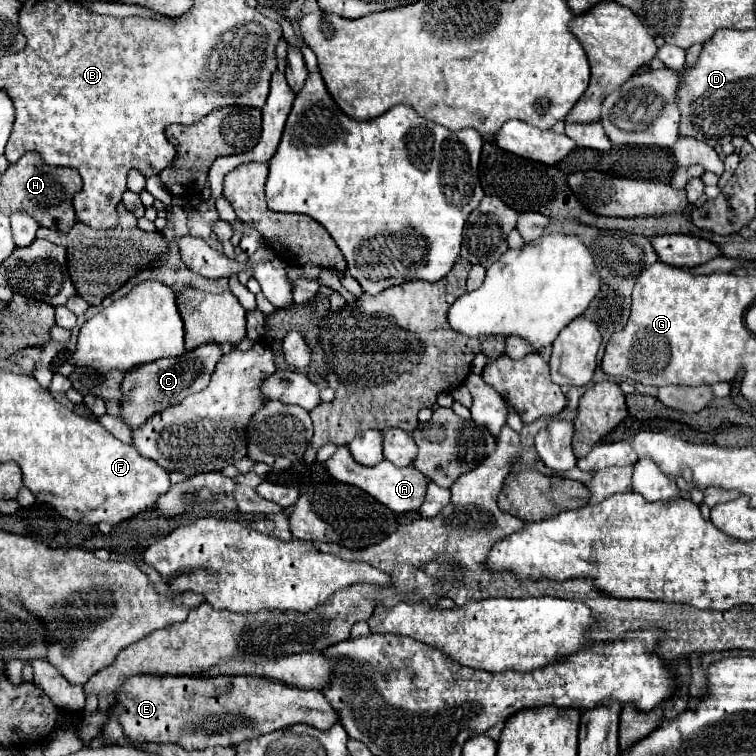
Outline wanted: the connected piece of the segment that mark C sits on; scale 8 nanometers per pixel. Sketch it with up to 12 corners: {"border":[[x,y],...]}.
{"border":[[219,343],[135,367],[125,423],[205,389],[223,357]]}

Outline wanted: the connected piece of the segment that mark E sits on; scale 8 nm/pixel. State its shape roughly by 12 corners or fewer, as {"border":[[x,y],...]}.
{"border":[[133,677],[133,741],[183,749],[339,723],[321,691],[253,677]]}

